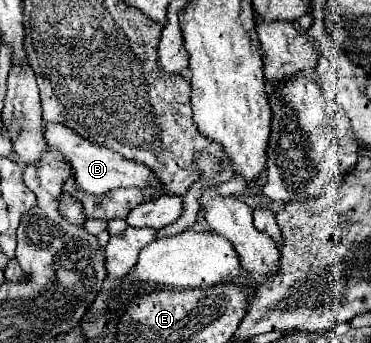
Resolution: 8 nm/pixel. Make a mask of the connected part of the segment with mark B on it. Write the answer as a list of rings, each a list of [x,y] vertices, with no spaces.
[[[46,124],[44,128],[44,136],[46,136],[46,144],[50,148],[56,148],[58,152],[62,152],[64,160],[72,166],[74,170],[74,178],[76,178],[76,184],[80,188],[84,188],[86,192],[90,194],[104,194],[104,192],[110,192],[114,188],[128,188],[128,186],[136,186],[136,188],[144,188],[144,186],[164,186],[160,184],[160,180],[150,172],[148,166],[144,164],[138,164],[138,162],[132,162],[132,160],[126,160],[124,156],[104,148],[104,146],[98,146],[98,144],[92,144],[84,138],[80,138],[80,134],[72,132],[70,128],[66,128],[64,124]]]

